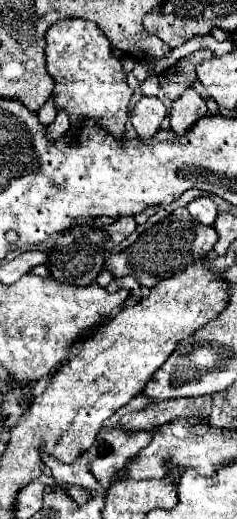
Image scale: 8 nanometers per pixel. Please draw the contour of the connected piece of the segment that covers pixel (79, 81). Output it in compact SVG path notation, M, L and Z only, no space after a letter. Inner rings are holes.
M81 18L55 22L45 34L45 60L47 72L55 80L55 110L65 110L71 126L79 126L85 118L105 128L105 132L113 134L119 142L125 140L125 122L133 90L127 86L123 60L113 56L103 30L95 22Z

